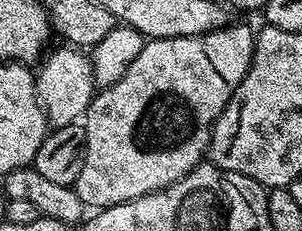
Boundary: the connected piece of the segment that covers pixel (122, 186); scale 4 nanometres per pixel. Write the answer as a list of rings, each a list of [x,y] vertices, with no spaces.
[[[230,24],[209,34],[146,41],[124,76],[115,85],[104,87],[85,110],[85,163],[75,180],[82,204],[92,208],[123,204],[162,190],[202,165],[213,126],[251,64],[254,37],[254,27]]]

